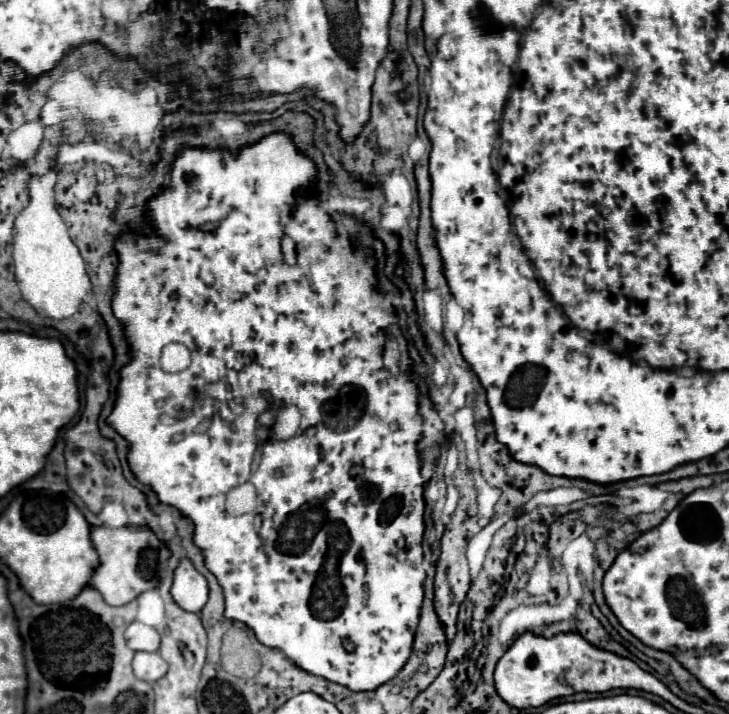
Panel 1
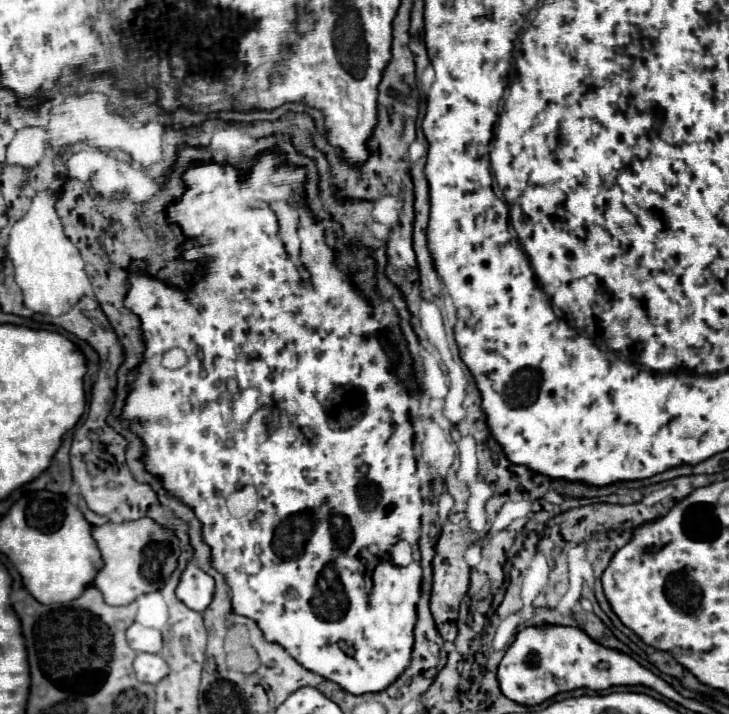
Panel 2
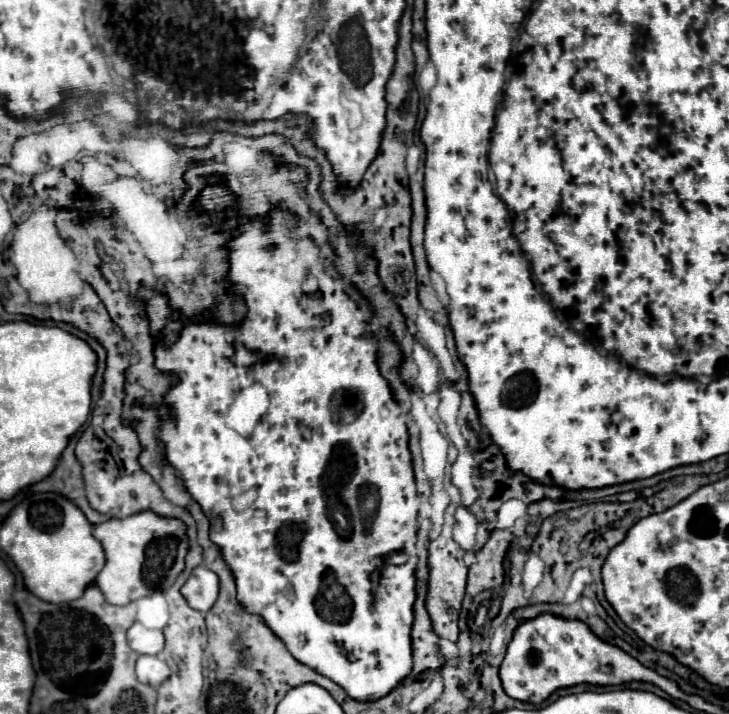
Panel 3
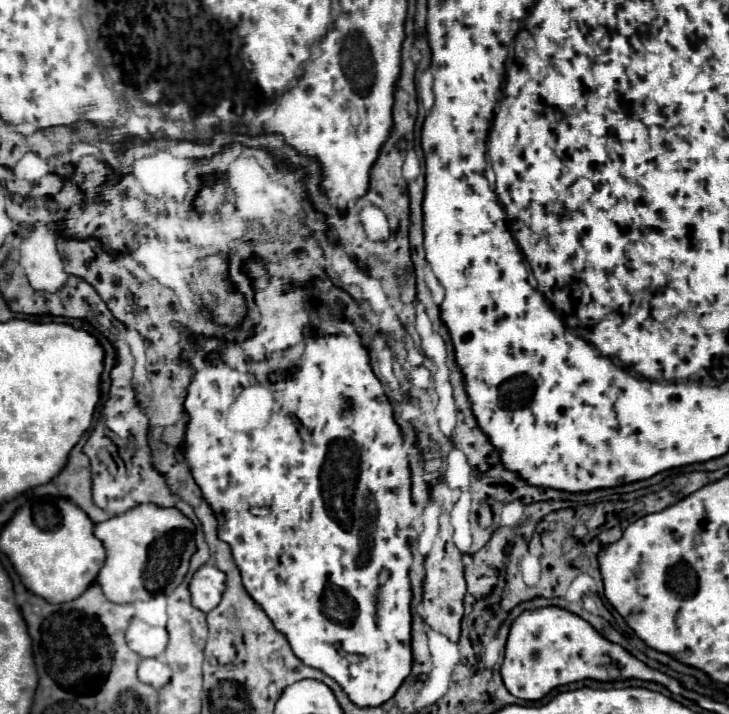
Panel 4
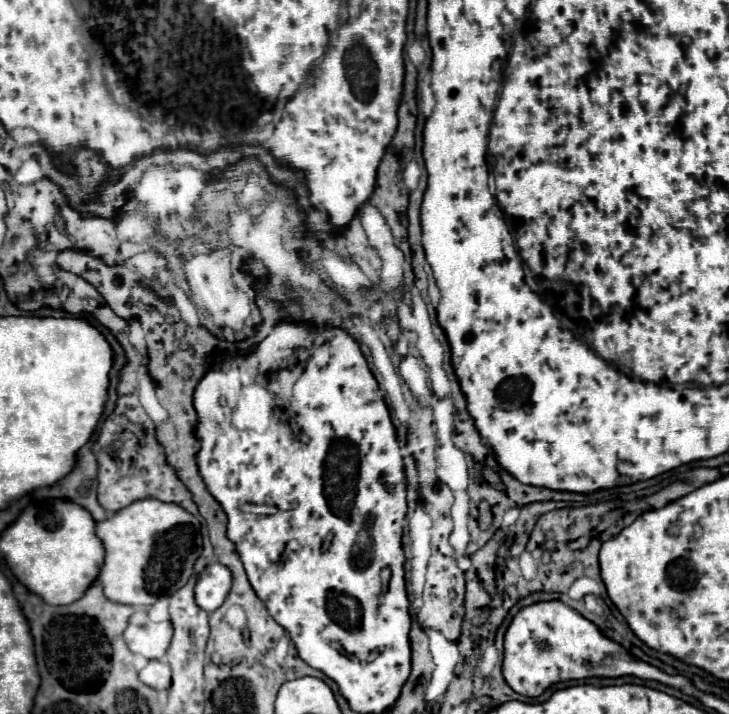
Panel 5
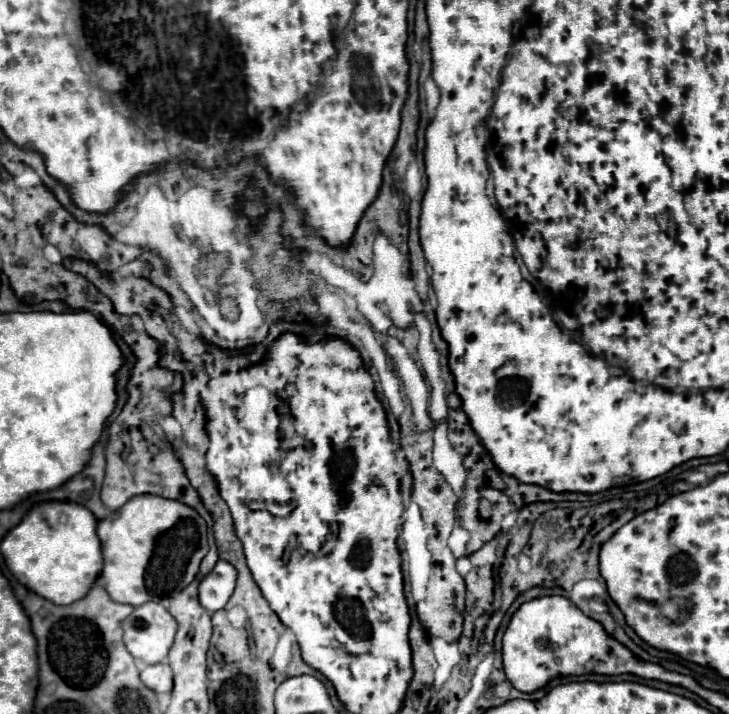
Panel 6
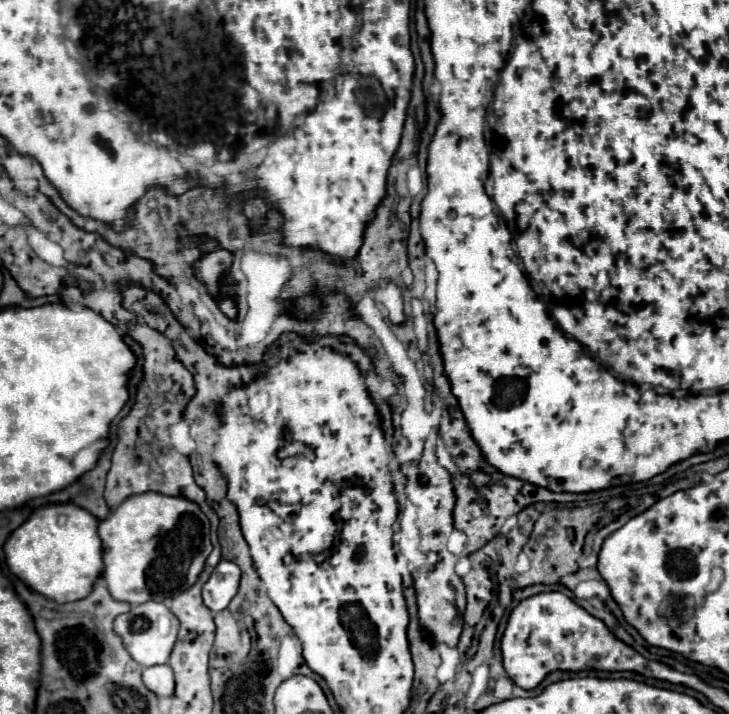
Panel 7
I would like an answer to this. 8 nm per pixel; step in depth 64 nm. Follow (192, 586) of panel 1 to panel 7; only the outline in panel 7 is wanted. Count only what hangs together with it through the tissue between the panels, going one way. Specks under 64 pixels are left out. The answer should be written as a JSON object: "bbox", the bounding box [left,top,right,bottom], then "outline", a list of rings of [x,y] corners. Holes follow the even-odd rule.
{"bbox":[202,560,240,612],"outline":[[[220,560],[220,564],[214,568],[210,580],[204,584],[202,588],[202,598],[204,604],[212,610],[212,612],[220,612],[226,610],[230,600],[236,596],[238,592],[238,584],[240,584],[240,568],[230,562],[230,560]]]}

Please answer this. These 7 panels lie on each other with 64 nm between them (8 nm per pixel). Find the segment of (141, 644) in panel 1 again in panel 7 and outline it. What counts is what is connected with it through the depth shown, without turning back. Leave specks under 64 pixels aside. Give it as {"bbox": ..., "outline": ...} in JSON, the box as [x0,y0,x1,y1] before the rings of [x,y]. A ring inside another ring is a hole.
{"bbox":[114,602,178,666],"outline":[[[144,602],[140,606],[132,606],[130,612],[116,616],[114,620],[114,632],[120,634],[126,650],[130,652],[130,656],[142,664],[142,666],[156,666],[156,664],[166,664],[168,656],[174,648],[176,636],[178,636],[178,620],[176,616],[160,602]]]}

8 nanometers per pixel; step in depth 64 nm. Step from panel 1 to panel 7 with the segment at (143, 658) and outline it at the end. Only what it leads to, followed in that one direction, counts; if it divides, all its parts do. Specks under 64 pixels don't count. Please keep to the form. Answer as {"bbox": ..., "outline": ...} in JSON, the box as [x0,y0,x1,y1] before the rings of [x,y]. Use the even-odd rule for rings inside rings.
{"bbox":[142,664,174,696],"outline":[[[168,664],[144,668],[142,680],[148,690],[156,692],[156,696],[172,696],[174,694],[174,676],[172,676],[172,668],[168,668]]]}

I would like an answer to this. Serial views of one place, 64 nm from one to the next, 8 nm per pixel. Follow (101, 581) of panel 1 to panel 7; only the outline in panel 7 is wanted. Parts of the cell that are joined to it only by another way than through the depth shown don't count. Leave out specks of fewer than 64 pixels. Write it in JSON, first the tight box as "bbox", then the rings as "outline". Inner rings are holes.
{"bbox":[98,492,212,604],"outline":[[[144,492],[130,496],[110,512],[98,526],[98,534],[104,548],[104,582],[112,594],[112,598],[142,604],[148,600],[162,602],[168,596],[176,596],[188,590],[204,570],[206,558],[212,552],[210,542],[210,520],[200,510],[200,506],[192,500],[184,500],[180,496],[164,496],[160,492]]]}

